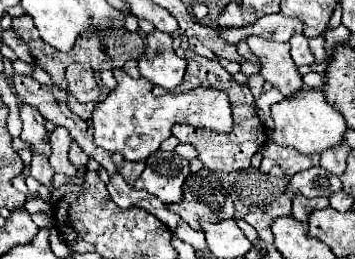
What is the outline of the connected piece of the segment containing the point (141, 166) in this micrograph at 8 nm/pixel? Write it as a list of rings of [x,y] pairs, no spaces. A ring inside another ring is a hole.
[[[113,154],[113,162],[117,166],[117,172],[125,178],[125,182],[129,186],[135,184],[135,180],[141,176],[141,172],[145,170],[145,162],[127,162],[121,154]]]

